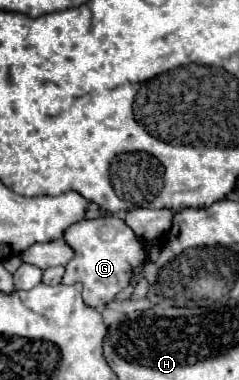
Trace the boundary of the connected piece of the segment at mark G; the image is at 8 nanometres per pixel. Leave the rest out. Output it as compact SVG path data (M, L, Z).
M103 215L93 221L77 221L63 233L65 243L73 249L73 259L65 265L65 275L61 279L63 285L83 285L83 301L89 307L103 309L111 303L119 291L129 285L129 277L133 267L145 261L145 249L135 233L125 225L123 219L113 215Z

